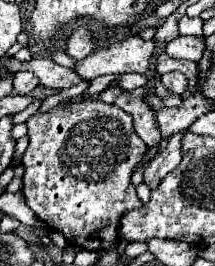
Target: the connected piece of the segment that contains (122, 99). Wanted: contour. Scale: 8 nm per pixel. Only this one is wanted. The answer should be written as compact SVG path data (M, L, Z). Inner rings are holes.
M122 92L114 100L114 104L134 118L134 130L148 146L156 146L160 142L160 130L154 122L154 112L144 98L138 98L130 92Z

